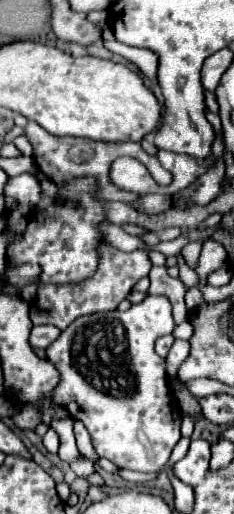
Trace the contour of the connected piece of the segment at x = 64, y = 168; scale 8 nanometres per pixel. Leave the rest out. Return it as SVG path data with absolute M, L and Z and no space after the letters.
M28 122L24 136L30 140L32 148L34 148L34 162L36 166L54 182L54 184L64 184L68 178L84 178L84 176L94 176L100 182L100 196L106 200L118 200L124 204L136 204L140 200L140 194L122 190L118 186L114 186L114 182L110 180L110 164L120 158L120 156L132 156L136 160L140 160L148 172L152 174L152 178L156 180L158 186L164 186L170 182L170 174L166 174L166 170L160 166L158 158L146 154L140 146L140 142L94 142L88 138L70 138L70 136L52 136L50 132L46 132L44 128L40 128L36 122Z

